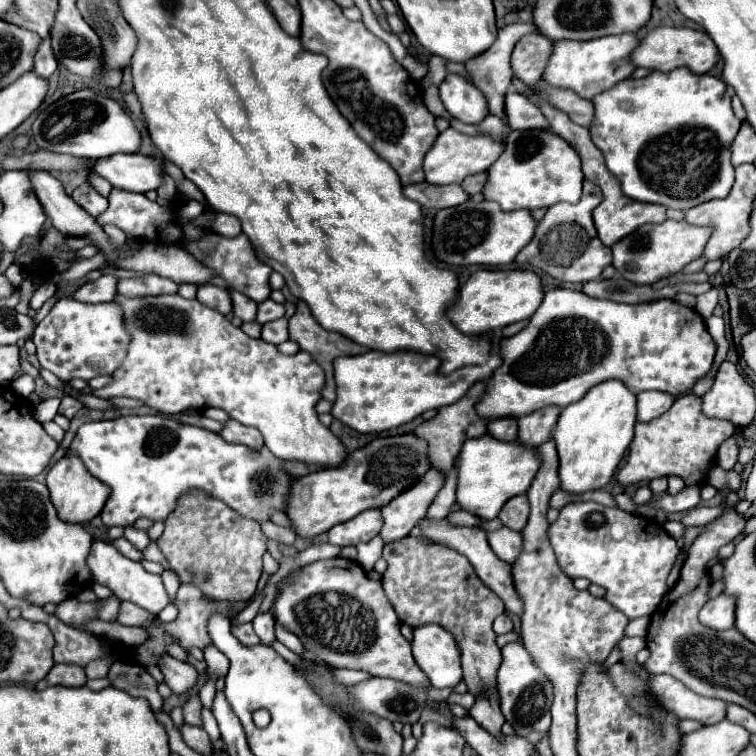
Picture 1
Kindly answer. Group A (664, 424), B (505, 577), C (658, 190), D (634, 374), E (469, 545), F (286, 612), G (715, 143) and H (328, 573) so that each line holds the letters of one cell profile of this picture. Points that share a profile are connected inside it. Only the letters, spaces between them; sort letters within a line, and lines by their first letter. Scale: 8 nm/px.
A
B E
C G
D
F H

